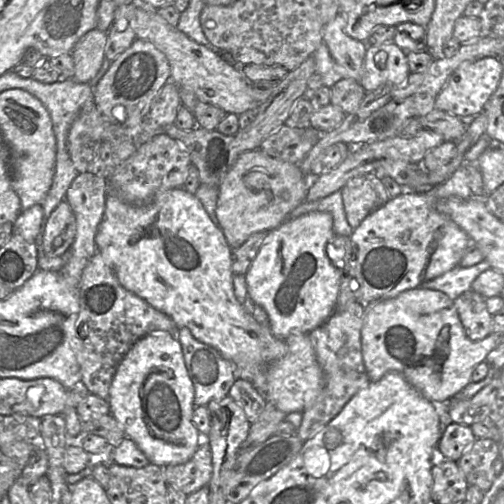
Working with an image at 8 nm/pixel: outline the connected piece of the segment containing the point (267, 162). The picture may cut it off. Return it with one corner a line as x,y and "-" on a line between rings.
259,149
240,154
218,187
217,223
230,248
238,248
254,233
279,227
291,211
306,200
309,184
310,177
303,174
298,164
273,158

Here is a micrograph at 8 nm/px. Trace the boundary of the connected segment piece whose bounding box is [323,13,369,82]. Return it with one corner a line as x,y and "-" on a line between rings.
338,13
324,28
323,42
345,78
359,82
363,75
363,63
369,45
348,36
345,28
346,19

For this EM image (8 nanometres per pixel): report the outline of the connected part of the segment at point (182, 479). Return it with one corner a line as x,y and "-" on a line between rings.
209,443
200,445
186,463
162,468
167,485
187,496
208,486
212,477
212,452

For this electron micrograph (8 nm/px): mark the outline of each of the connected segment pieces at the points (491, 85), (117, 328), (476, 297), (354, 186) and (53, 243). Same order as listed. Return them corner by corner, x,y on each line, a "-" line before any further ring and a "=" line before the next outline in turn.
485,57
455,70
438,94
434,108
445,111
459,118
476,117
497,89
502,76
503,66
498,57
=
99,252
93,255
83,270
79,292
77,326
83,340
82,349
78,353
81,385
89,393
108,401
113,377
131,347
150,334
169,332
175,335
178,327
168,315
126,290
=
468,290
453,302
471,341
480,341
492,333
493,315
488,311
486,299
482,295
=
373,173
349,180
341,192
346,218
353,229
390,200
382,180
=
63,200
51,213
43,232
41,247
47,257
62,256
76,235
76,218
71,206

